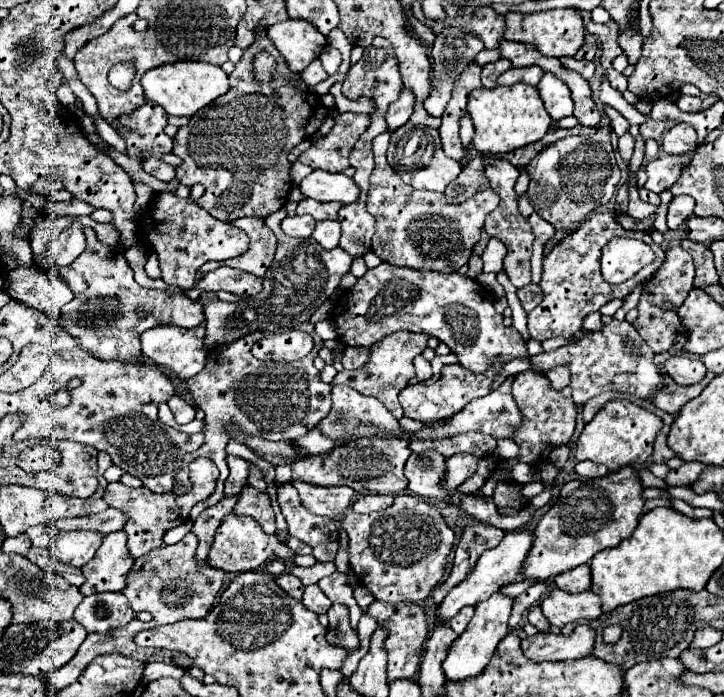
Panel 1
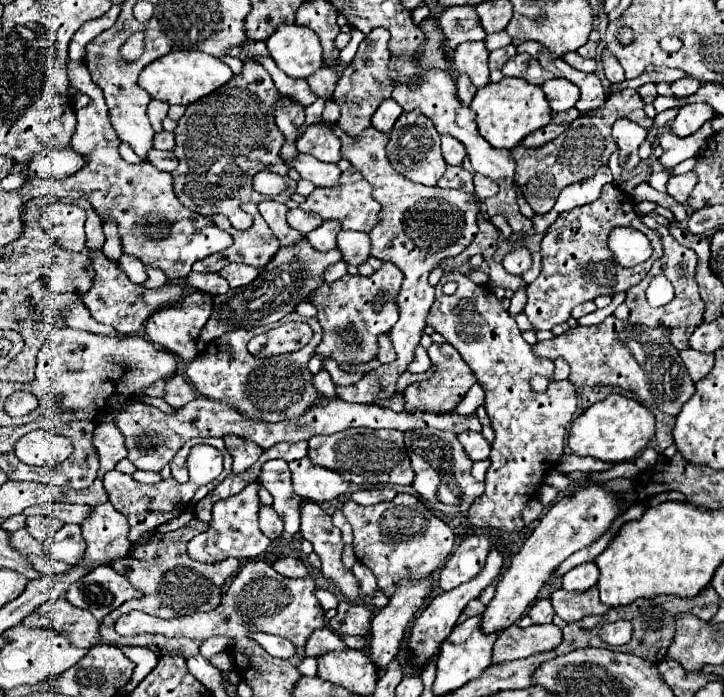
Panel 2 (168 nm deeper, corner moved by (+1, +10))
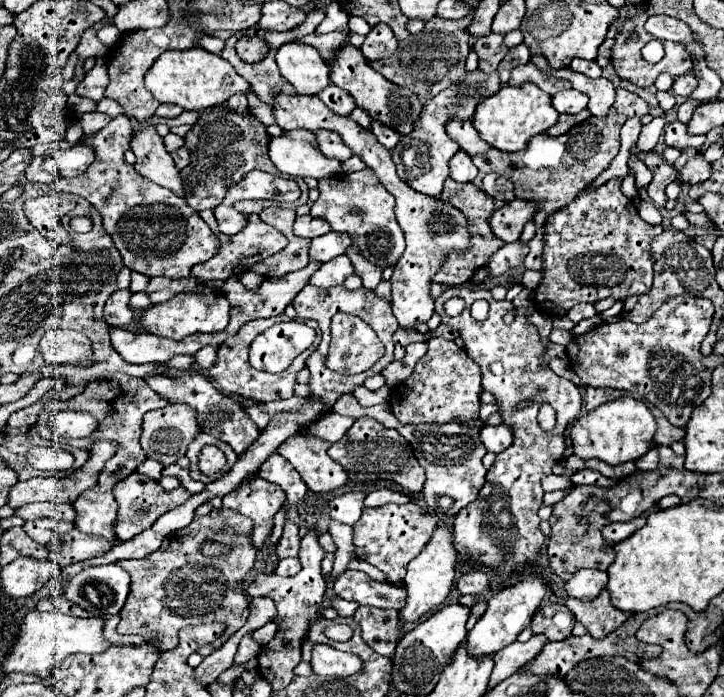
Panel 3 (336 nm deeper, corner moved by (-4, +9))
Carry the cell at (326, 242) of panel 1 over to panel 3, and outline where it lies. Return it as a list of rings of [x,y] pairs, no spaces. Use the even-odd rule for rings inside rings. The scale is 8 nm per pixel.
[[[329,232],[321,238],[313,238],[311,240],[311,250],[309,250],[309,260],[311,262],[329,262],[341,254],[347,252],[347,248],[351,246],[351,238],[349,234],[343,232]]]

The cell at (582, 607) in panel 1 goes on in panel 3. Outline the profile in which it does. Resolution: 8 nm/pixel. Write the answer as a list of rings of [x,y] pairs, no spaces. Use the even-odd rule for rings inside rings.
[[[603,590],[603,594],[591,602],[581,602],[581,600],[569,598],[567,608],[577,618],[577,622],[581,622],[587,628],[587,632],[593,638],[609,636],[613,630],[617,630],[631,616],[631,614],[625,614],[623,610],[617,610],[611,604],[607,590]]]

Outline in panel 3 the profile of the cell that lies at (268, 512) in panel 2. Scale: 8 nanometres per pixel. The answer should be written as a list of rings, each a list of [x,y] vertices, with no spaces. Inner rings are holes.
[[[287,522],[285,524],[285,530],[283,530],[283,538],[281,542],[277,544],[275,552],[279,558],[289,558],[289,556],[297,556],[299,554],[299,528],[293,524],[293,522]]]

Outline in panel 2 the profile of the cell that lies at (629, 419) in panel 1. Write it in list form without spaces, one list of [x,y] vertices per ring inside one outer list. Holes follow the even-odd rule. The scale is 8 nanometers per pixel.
[[[610,393],[606,399],[588,407],[570,429],[568,445],[576,455],[590,455],[600,461],[622,463],[636,459],[654,437],[654,415],[636,399]]]

